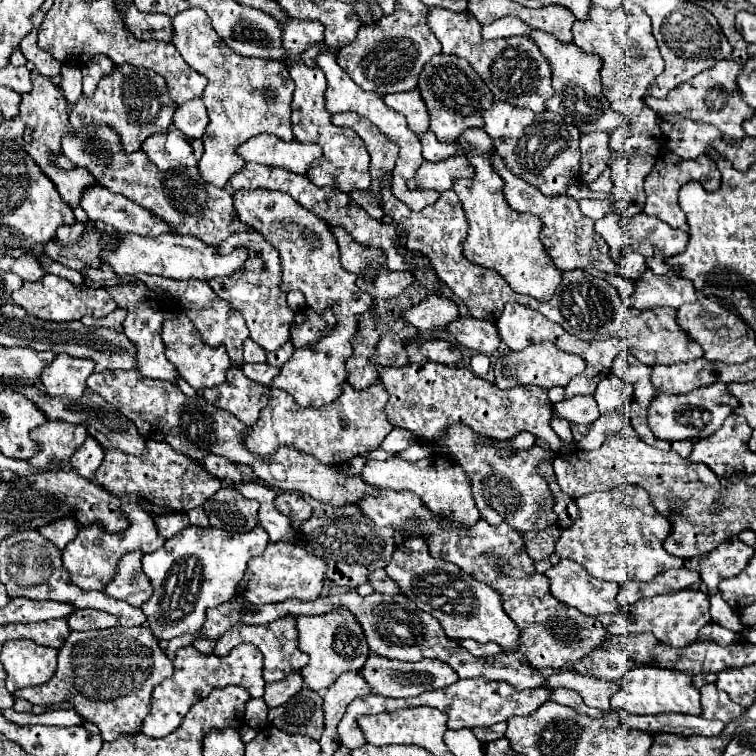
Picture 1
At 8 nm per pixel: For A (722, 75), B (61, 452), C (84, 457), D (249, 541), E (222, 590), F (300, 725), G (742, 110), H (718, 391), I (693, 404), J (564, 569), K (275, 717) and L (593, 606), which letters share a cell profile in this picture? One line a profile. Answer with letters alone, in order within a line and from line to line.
A G
B
C
D E
F K
H I
J L

